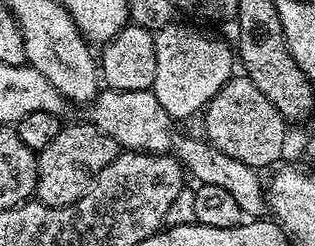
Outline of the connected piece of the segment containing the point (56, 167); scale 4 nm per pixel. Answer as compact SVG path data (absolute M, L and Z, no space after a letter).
M82 120L75 126L63 125L62 131L48 144L48 148L37 151L38 156L38 189L37 201L46 206L73 206L79 202L96 175L107 166L120 152L120 147L112 136L100 132L100 128L91 126L89 121Z

